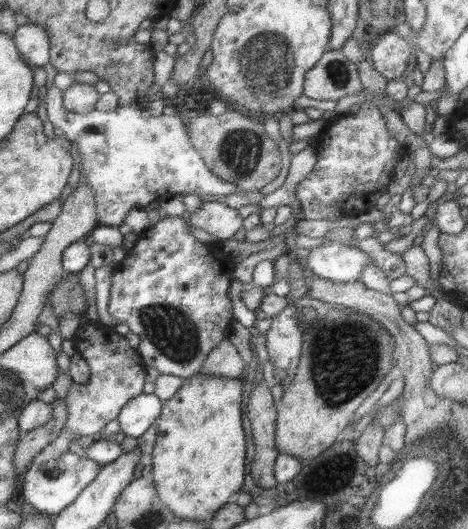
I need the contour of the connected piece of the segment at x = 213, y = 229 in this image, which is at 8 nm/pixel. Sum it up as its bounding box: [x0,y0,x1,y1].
[190,201,243,240]

